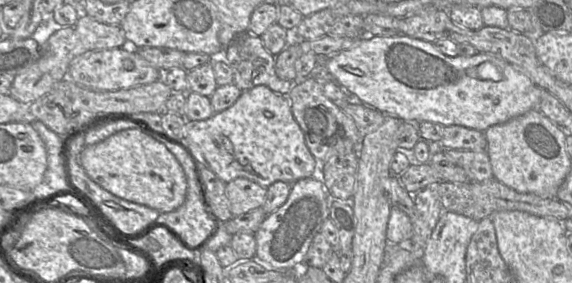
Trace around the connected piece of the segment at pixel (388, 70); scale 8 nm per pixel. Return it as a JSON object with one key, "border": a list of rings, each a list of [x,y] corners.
{"border":[[[404,34],[361,37],[353,47],[329,57],[325,66],[347,94],[357,96],[362,104],[386,116],[413,123],[434,122],[444,127],[459,125],[482,132],[537,108],[543,90],[527,74],[495,55],[478,52],[472,56],[450,57],[437,50],[433,43]]]}

